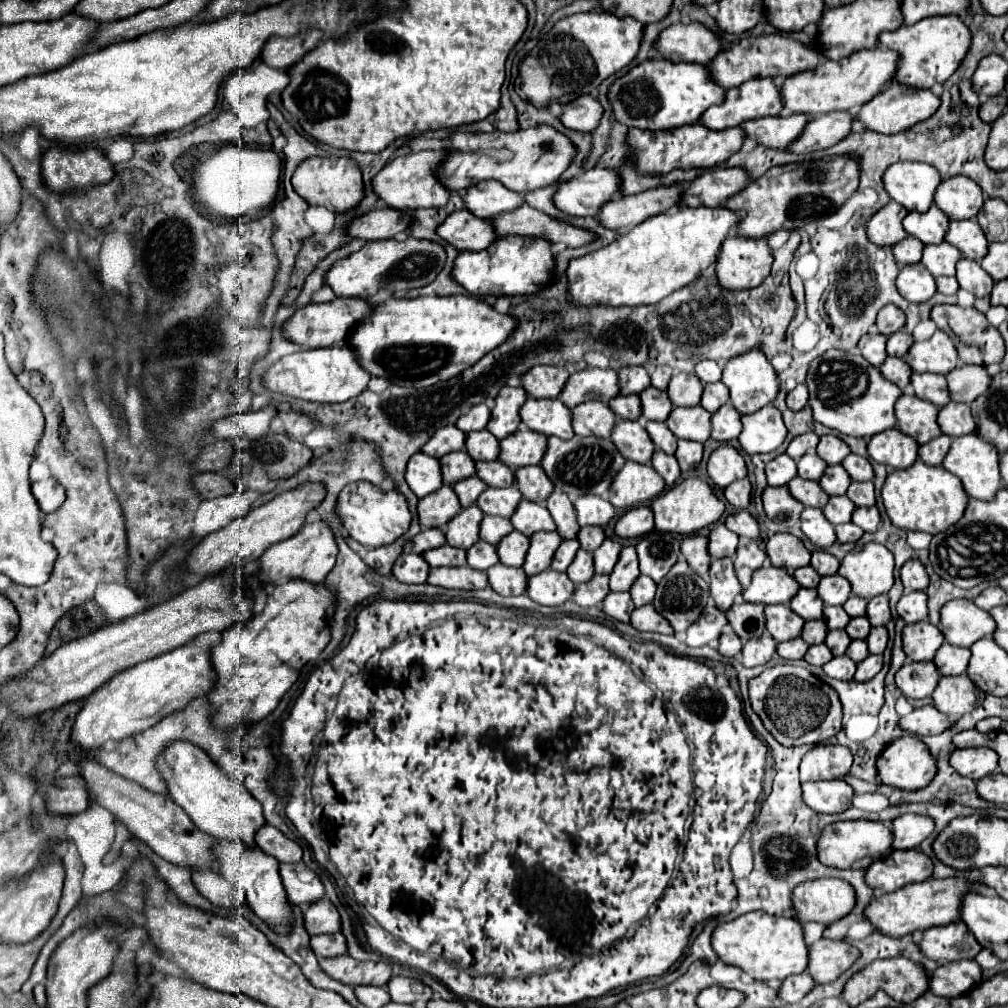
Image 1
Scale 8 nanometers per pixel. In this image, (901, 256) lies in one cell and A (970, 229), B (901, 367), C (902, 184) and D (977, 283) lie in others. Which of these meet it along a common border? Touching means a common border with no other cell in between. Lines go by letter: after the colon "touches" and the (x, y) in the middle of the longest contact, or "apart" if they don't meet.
A: apart
B: apart
C: apart
D: apart

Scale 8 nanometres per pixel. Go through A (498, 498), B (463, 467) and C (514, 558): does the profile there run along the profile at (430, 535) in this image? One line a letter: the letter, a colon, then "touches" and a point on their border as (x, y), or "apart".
A: apart
B: apart
C: apart

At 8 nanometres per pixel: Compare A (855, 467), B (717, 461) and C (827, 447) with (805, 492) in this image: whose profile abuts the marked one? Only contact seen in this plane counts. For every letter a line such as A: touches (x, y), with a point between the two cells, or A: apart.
A: apart
B: apart
C: apart

